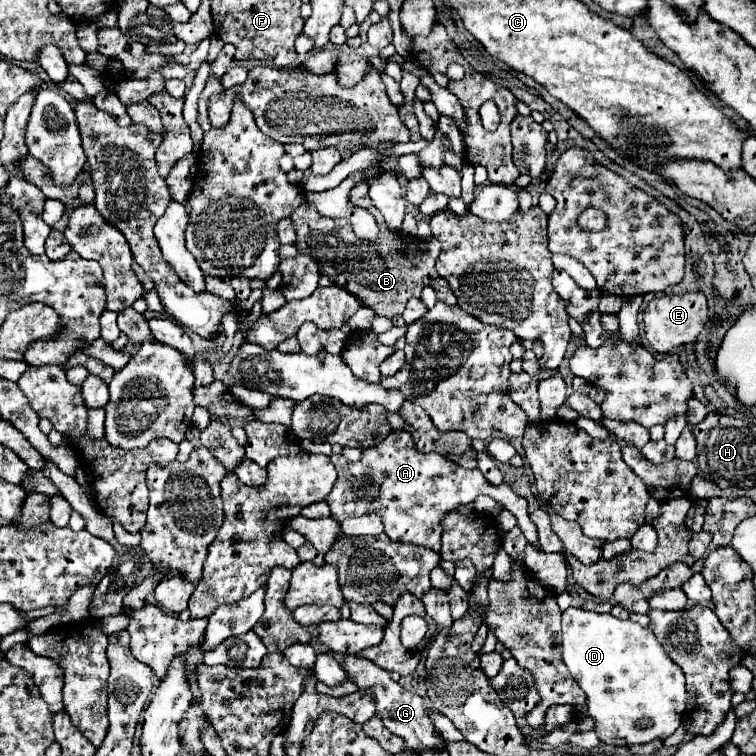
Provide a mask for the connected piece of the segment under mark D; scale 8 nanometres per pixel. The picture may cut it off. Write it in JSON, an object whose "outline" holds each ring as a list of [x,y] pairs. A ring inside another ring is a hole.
{"outline":[[[569,607],[567,611],[563,611],[563,659],[573,679],[587,695],[587,713],[595,721],[595,733],[601,743],[613,747],[641,745],[653,739],[665,739],[673,735],[675,729],[681,725],[687,699],[685,675],[669,659],[649,627],[641,627],[631,619],[621,621],[613,615]],[[639,719],[651,719],[653,725],[647,729],[639,729],[635,727]]]}

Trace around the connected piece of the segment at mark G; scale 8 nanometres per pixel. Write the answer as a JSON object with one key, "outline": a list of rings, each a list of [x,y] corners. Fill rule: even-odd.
{"outline":[[[347,655],[345,657],[345,671],[347,675],[359,685],[359,689],[371,689],[373,695],[375,695],[375,707],[377,707],[377,715],[383,719],[383,725],[399,735],[401,739],[405,739],[407,747],[417,751],[417,749],[435,749],[435,751],[441,751],[445,749],[445,741],[443,737],[439,735],[439,731],[435,729],[435,725],[431,723],[429,719],[429,707],[427,703],[423,701],[423,697],[419,697],[417,693],[401,687],[399,683],[395,683],[387,671],[379,669],[375,663],[363,659],[363,657],[357,657],[357,655]]]}

